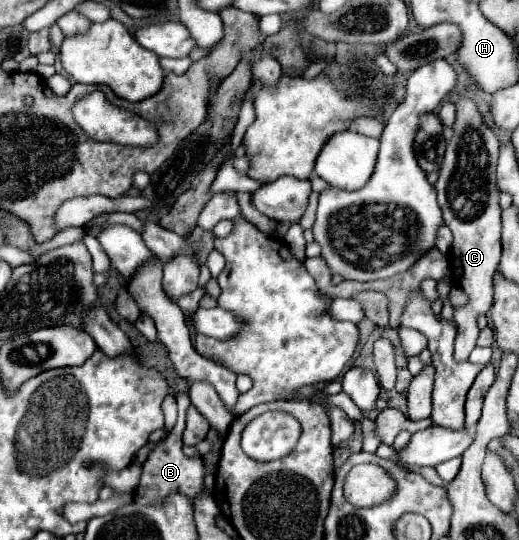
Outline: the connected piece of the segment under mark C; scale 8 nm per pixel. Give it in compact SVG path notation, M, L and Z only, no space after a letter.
M460 95L456 101L456 121L452 125L452 139L448 141L446 157L442 161L440 177L436 181L438 203L444 211L444 221L454 235L450 261L452 273L456 273L458 285L466 291L468 303L454 311L454 321L458 325L458 337L454 345L454 357L464 361L470 351L476 347L478 325L476 319L486 315L492 305L492 275L500 263L500 203L498 203L498 185L496 185L496 161L498 161L498 137L484 123L484 117L478 109L478 103L466 95Z

